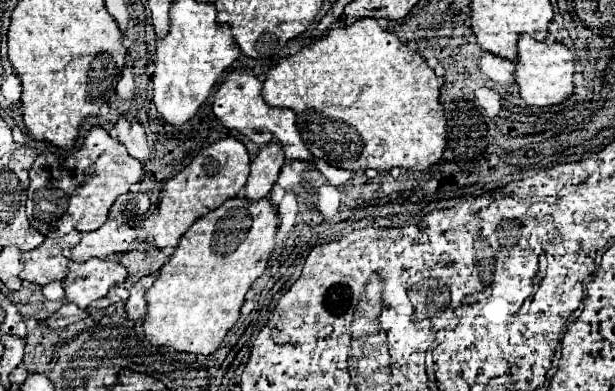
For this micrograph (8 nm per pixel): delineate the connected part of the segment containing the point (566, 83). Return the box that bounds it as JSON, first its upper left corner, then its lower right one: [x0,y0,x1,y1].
[516,36,574,106]

